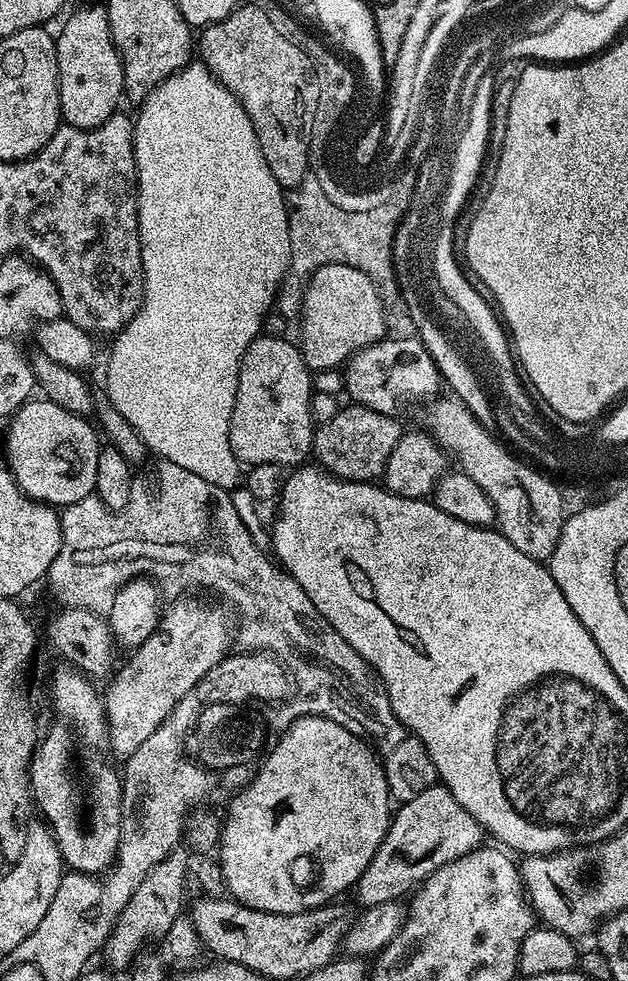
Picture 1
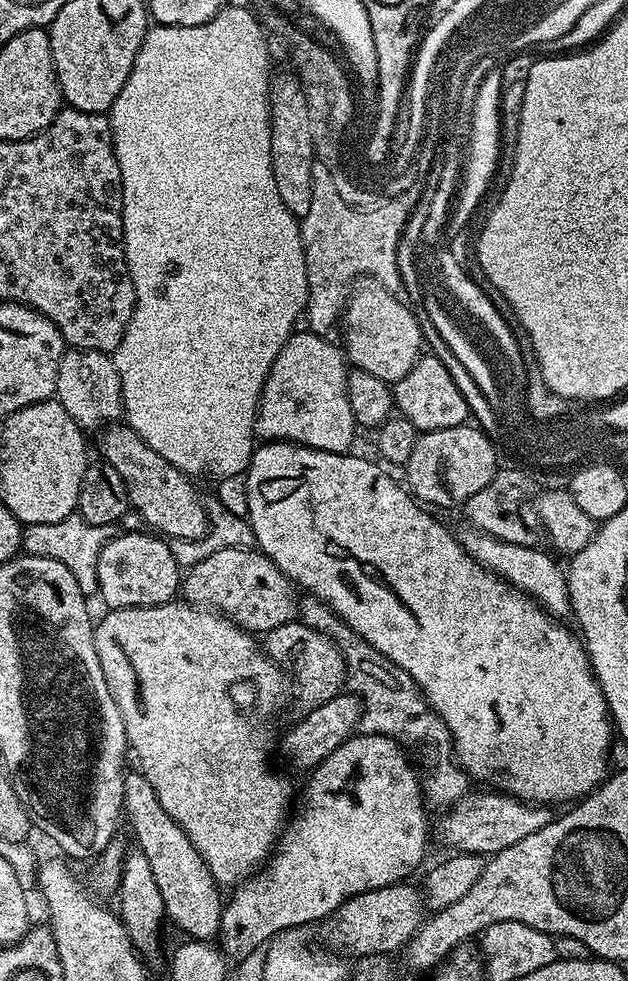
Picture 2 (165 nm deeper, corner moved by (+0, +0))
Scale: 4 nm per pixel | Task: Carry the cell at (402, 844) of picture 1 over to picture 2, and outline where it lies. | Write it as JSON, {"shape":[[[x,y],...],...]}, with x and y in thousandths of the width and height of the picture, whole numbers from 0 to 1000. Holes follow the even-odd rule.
{"shape":[[[788,805],[747,806],[728,820],[720,821],[712,829],[713,837],[707,844],[713,847],[713,856],[726,869],[752,869],[772,875],[831,858],[842,850],[863,846],[863,842],[882,835],[877,823],[863,820],[842,820],[839,815],[823,815],[820,811],[804,811]]]}

